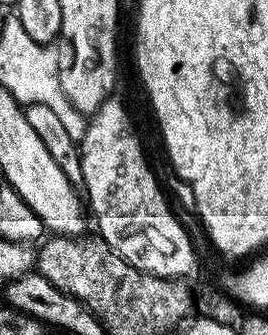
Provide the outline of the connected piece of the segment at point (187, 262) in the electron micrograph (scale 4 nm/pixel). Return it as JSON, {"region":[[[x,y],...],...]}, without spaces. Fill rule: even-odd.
{"region":[[[110,96],[88,119],[79,149],[80,185],[85,186],[83,194],[92,221],[97,221],[100,239],[127,264],[151,277],[189,280],[197,270],[198,251],[177,219],[174,207],[169,207],[133,131],[133,122],[117,96]]]}

